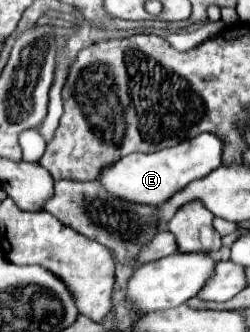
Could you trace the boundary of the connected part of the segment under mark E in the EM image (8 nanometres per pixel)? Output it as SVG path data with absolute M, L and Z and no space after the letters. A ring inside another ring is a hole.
M201 133L193 139L187 139L185 143L155 153L131 153L119 159L111 169L105 169L99 181L103 183L103 187L107 187L107 191L115 193L121 199L129 199L133 203L161 205L177 191L187 187L191 181L203 179L205 175L215 171L221 165L223 147L225 143L221 137L213 133Z

